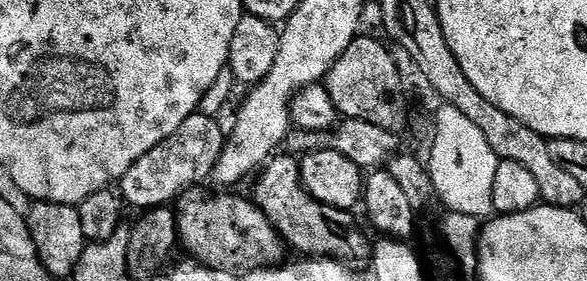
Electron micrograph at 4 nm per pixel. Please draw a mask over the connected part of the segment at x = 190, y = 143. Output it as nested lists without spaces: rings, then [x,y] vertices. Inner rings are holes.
[[[200,112],[188,117],[171,137],[140,157],[126,172],[119,183],[122,199],[138,210],[158,209],[168,205],[168,201],[183,190],[188,191],[191,186],[207,180],[227,141],[225,128],[219,122],[216,117]]]

